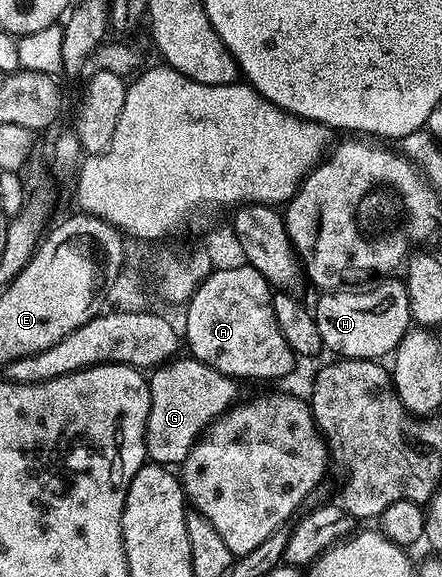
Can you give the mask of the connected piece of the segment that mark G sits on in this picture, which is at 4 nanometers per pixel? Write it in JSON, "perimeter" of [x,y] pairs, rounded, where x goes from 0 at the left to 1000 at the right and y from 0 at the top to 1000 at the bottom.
{"perimeter":[[[416,617],[416,626],[389,622],[339,648],[342,697],[333,728],[333,789],[348,804],[380,809],[412,808],[441,766],[505,716],[543,693],[534,655],[500,650],[482,636],[443,626],[439,619]]]}

